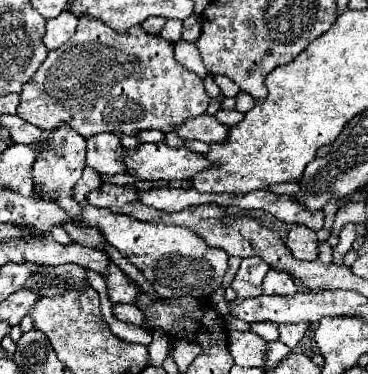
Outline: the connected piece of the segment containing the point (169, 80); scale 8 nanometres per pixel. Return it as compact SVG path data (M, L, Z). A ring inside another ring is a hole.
M79 19L77 31L67 45L49 51L43 67L39 67L33 79L23 87L17 115L23 121L47 131L53 131L59 125L69 125L81 137L93 137L99 133L135 137L145 129L171 133L185 119L205 115L207 107L209 95L205 93L203 81L175 61L171 41L161 35L147 33L143 27L117 33L107 27L107 23L99 23L97 19Z

